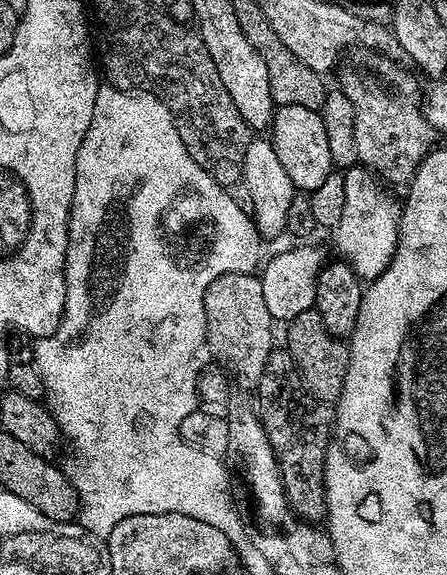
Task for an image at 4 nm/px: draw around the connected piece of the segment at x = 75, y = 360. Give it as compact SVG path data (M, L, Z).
M108 84L109 86L102 85L97 92L97 99L95 100L95 112L91 116L91 124L87 128L87 132L81 137L81 147L77 152L77 171L75 172L75 190L73 192L73 203L69 208L69 221L76 224L75 228L69 231L69 247L65 249L65 309L61 316L61 322L57 325L57 330L53 334L46 335L45 338L36 339L33 350L33 358L31 357L32 365L35 367L39 379L41 381L41 389L43 391L44 401L47 403L47 409L52 414L54 421L57 422L57 429L67 441L73 445L73 459L70 460L69 466L67 465L67 477L73 484L73 492L77 495L77 505L79 507L79 522L85 529L91 531L92 534L97 535L98 538L105 540L108 539L111 528L113 527L112 517L125 518L128 514L158 514L159 512L179 512L187 516L195 516L195 520L203 520L203 524L215 524L215 528L225 531L230 538L240 540L244 536L245 530L241 527L241 518L233 511L233 498L231 493L231 474L227 469L226 463L222 461L216 454L208 454L202 450L197 450L193 446L188 446L182 440L179 427L183 416L190 414L192 410L198 409L199 403L197 400L197 374L193 370L193 361L197 358L197 353L203 350L206 345L205 340L205 288L206 283L200 282L197 279L197 273L200 270L213 270L209 272L241 272L246 268L253 268L257 261L260 263L261 258L261 244L263 244L263 237L257 230L257 226L252 217L247 213L246 207L239 205L236 200L222 188L220 184L212 176L210 176L201 165L195 161L190 160L188 157L180 156L173 162L173 166L161 166L161 150L157 146L149 146L149 142L170 142L175 148L181 146L181 137L177 131L177 126L173 123L171 112L159 101L154 94L142 92L136 88L122 88L117 84Z

